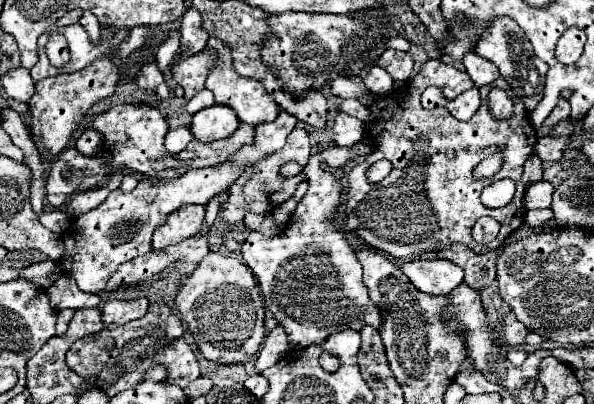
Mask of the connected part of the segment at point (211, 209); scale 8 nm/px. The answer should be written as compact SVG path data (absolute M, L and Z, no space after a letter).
M223 191L223 193L218 193L213 196L205 207L205 222L209 229L214 225L214 222L218 216L219 206L221 202L226 200L228 197L228 191Z

